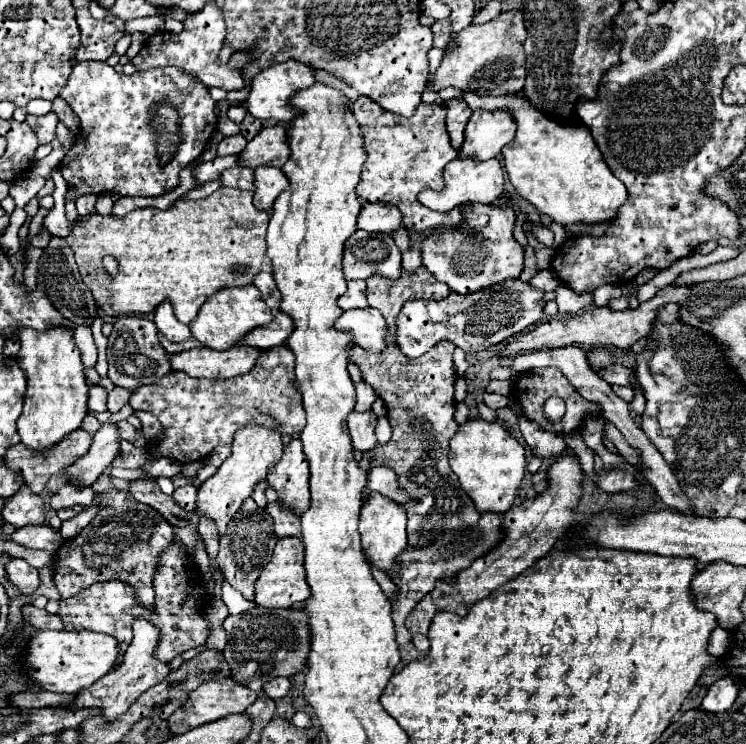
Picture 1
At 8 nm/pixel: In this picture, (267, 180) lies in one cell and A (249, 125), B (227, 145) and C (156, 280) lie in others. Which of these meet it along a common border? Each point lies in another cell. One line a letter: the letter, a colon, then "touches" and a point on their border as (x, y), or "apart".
A: apart
B: apart
C: touches (255, 205)

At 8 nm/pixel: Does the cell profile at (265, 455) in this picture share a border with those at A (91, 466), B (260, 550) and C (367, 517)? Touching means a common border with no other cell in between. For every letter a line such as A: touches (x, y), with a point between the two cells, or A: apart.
A: apart
B: touches (234, 516)
C: apart

